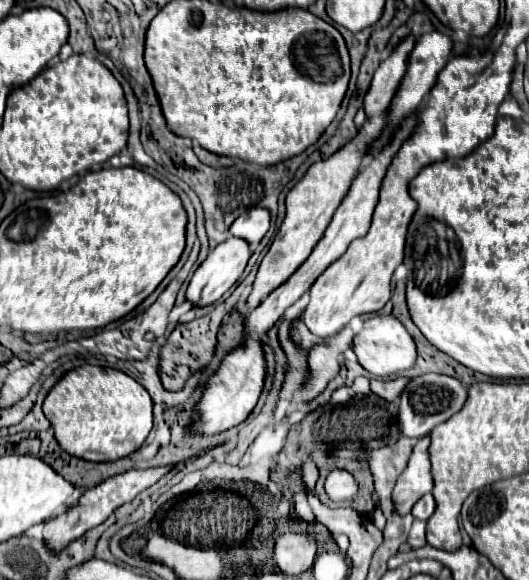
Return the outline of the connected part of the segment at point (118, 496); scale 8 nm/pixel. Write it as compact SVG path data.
M158 467L158 469L132 469L132 471L126 471L126 473L120 473L120 475L114 475L106 481L100 481L94 489L90 491L84 491L82 497L78 499L78 503L74 507L68 507L64 509L60 515L48 519L44 523L44 539L46 539L46 545L52 549L52 551L62 551L70 541L82 537L88 529L100 525L116 507L132 501L138 493L140 493L140 485L142 487L150 487L154 485L164 473L168 473L170 467Z

